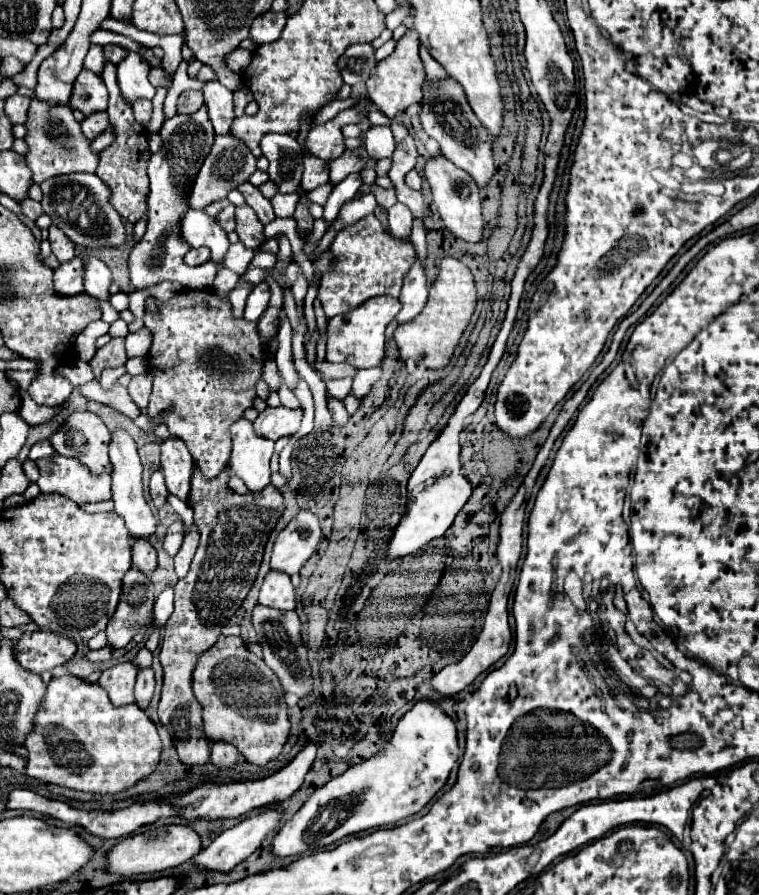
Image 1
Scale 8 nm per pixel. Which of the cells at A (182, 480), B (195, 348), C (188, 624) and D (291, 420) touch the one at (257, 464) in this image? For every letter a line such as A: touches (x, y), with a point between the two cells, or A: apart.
A: apart
B: touches (230, 440)
C: touches (259, 491)
D: touches (260, 435)

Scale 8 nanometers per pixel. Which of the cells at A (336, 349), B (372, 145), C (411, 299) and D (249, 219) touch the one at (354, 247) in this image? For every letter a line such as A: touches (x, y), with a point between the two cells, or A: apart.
A: touches (363, 303)
B: apart
C: touches (405, 278)
D: apart

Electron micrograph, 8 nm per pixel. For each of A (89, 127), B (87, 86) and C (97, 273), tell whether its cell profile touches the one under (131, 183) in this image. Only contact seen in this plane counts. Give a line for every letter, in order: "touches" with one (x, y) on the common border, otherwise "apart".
A: touches (108, 118)
B: touches (107, 91)
C: apart

